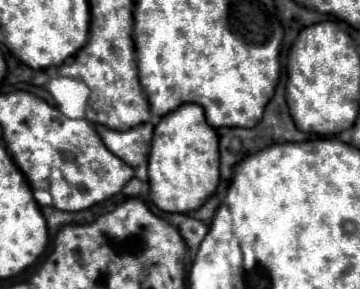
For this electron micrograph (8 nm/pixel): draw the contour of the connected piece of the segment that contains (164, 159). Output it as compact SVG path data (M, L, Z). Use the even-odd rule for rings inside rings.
M196 103L182 105L180 109L164 115L154 127L150 159L150 201L168 213L190 213L200 209L206 199L216 191L220 181L220 153L218 135L206 123L204 109Z

